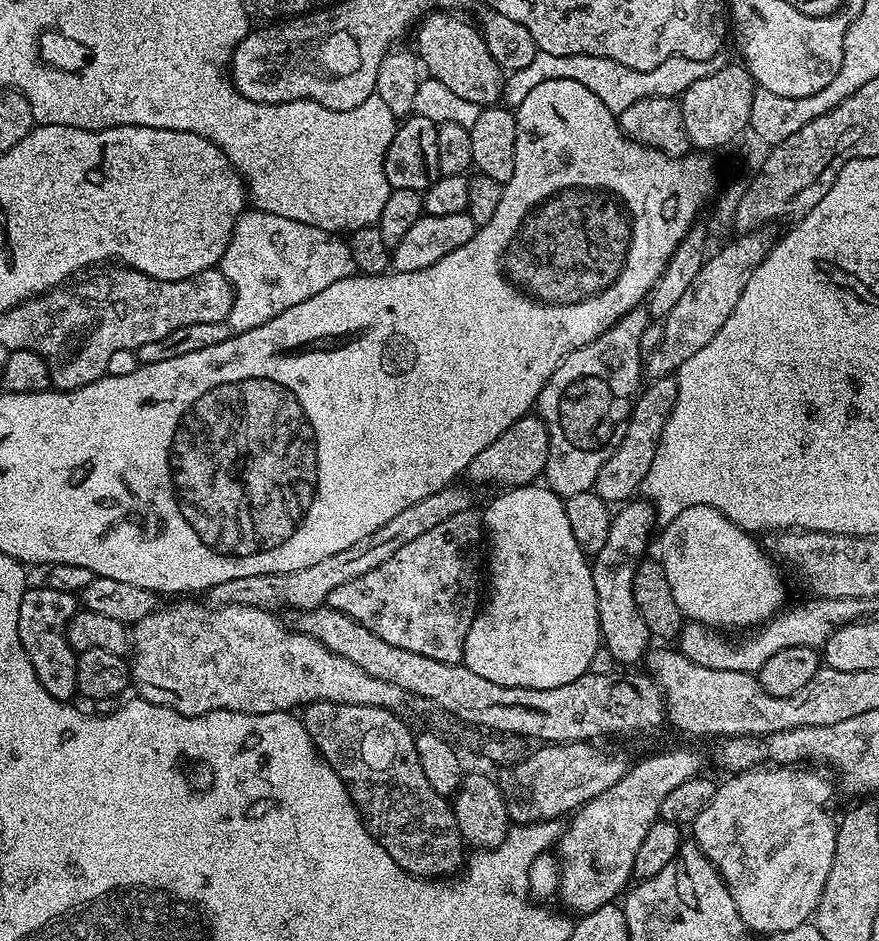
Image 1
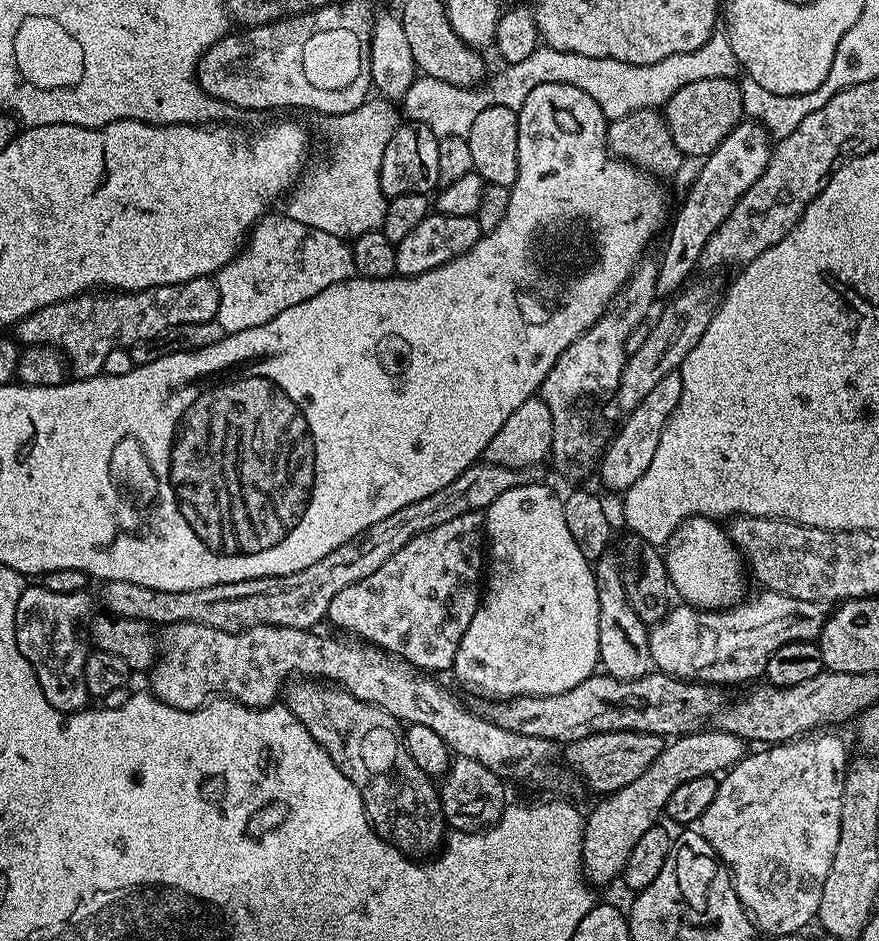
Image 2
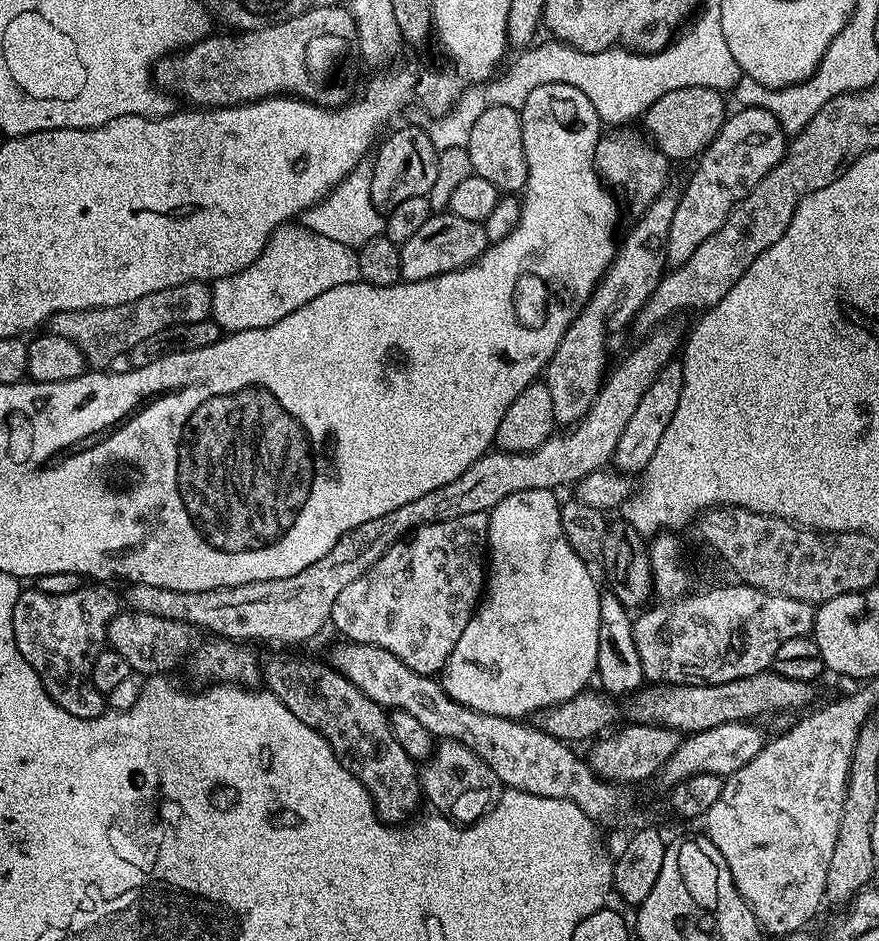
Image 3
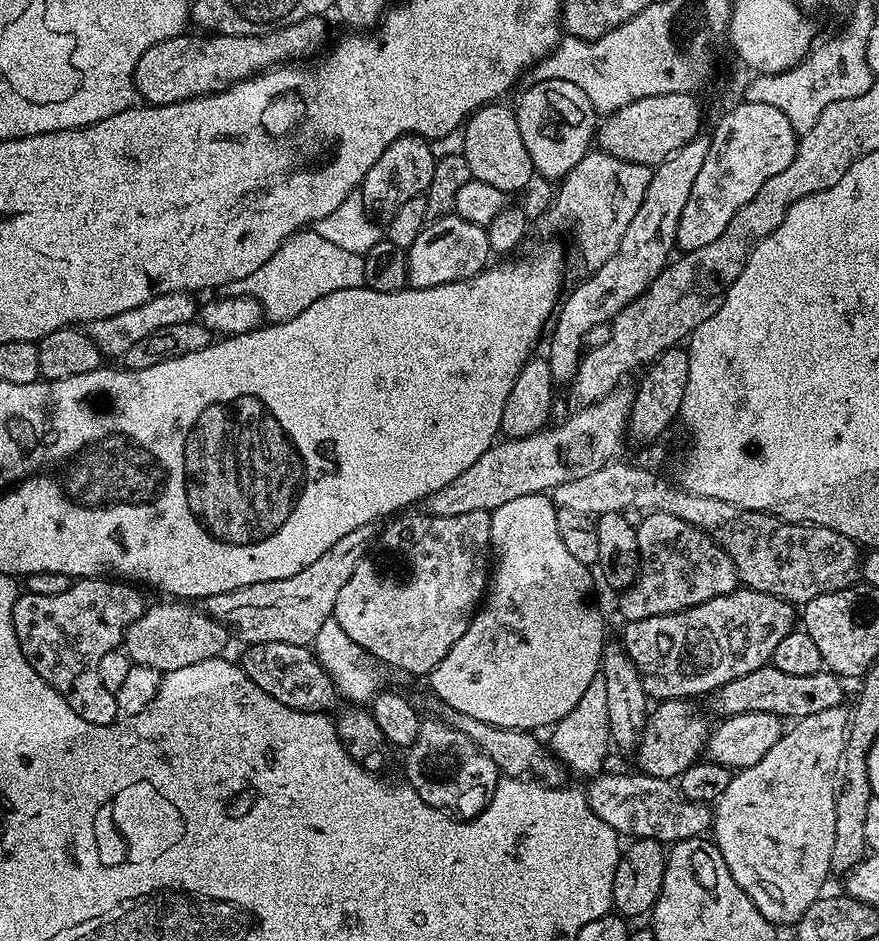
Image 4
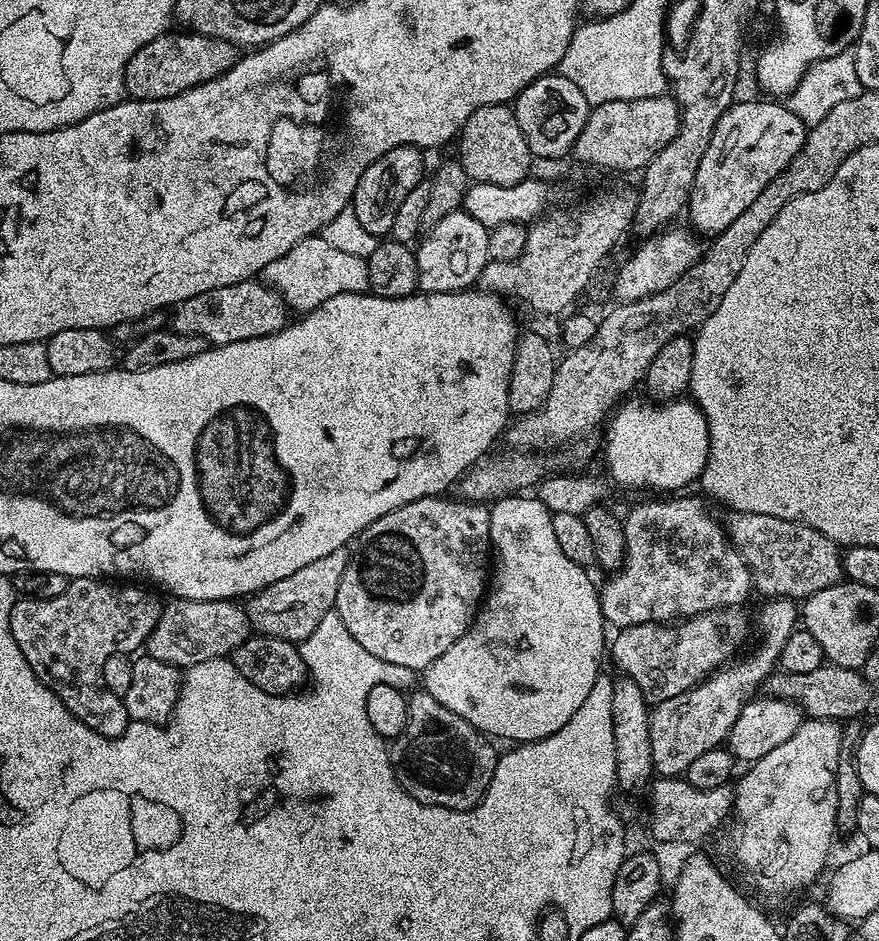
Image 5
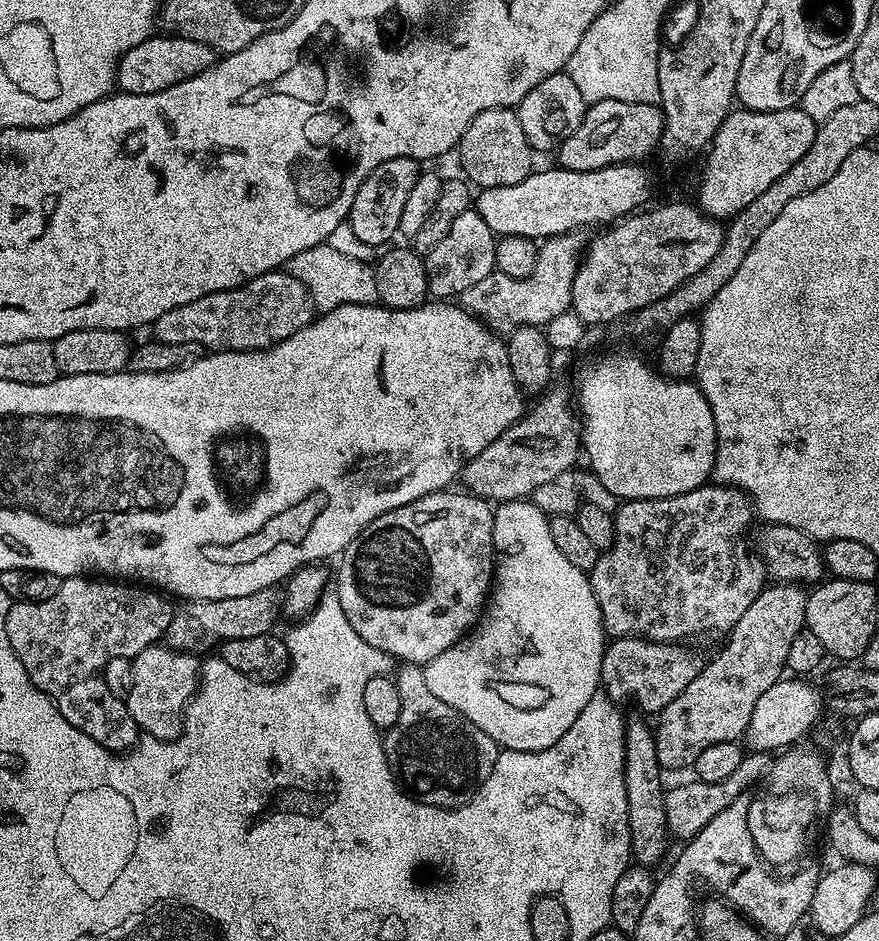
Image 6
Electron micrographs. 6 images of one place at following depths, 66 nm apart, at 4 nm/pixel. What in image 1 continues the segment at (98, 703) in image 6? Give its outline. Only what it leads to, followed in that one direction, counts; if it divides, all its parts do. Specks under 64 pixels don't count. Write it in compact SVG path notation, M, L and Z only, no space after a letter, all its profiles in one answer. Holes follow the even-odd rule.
M47 586L29 587L22 598L22 606L18 610L18 638L30 658L30 666L34 666L34 674L38 674L38 682L46 686L46 694L55 700L71 701L77 695L76 690L76 658L77 652L68 641L68 623L78 610L75 595L66 590L54 590Z

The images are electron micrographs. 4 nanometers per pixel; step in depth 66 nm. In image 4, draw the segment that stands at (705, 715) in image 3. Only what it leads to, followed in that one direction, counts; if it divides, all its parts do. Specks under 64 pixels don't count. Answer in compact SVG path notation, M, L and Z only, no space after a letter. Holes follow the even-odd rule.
M769 662L758 670L750 670L750 674L742 674L742 678L726 682L716 689L707 697L707 711L712 711L716 718L769 712L795 722L822 710L841 707L845 701L844 688L840 684L843 684L841 677L835 672L822 670L818 674L785 674Z

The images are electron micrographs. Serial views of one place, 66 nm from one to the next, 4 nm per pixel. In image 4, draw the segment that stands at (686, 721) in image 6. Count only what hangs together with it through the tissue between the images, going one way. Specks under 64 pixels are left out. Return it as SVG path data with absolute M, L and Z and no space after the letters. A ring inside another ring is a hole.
M691 699L683 700L661 700L648 713L648 721L640 735L640 743L636 745L634 759L641 773L654 778L675 781L692 764L697 763L701 754L705 751L710 724L704 721L705 713L695 708Z

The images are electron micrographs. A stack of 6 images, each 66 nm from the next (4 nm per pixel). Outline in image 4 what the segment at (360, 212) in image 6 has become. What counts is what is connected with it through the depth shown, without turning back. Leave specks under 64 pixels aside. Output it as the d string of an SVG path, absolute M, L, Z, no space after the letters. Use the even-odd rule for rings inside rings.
M415 134L400 136L370 166L364 175L364 183L359 185L358 194L364 199L364 209L376 218L387 218L402 206L402 202L410 202L410 198L423 196L430 186L430 178L434 178L434 166L438 157L432 153L431 143Z

